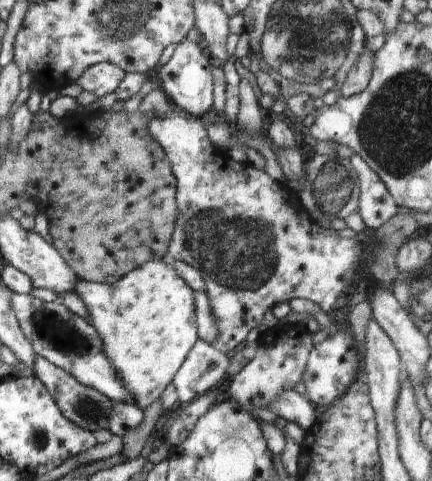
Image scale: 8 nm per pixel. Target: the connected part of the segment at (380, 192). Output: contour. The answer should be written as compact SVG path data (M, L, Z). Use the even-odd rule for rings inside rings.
M354 153L346 164L354 167L358 174L360 187L358 214L367 228L375 231L397 213L398 206L388 192L387 186L358 153Z

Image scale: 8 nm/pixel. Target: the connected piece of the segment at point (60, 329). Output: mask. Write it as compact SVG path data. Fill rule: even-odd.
M24 293L10 295L10 306L37 357L45 358L54 366L68 371L78 382L96 389L111 401L133 402L107 355L103 353L99 332L88 321L69 312L58 300L47 303Z

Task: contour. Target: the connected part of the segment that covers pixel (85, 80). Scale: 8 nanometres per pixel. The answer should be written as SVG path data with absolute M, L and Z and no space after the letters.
M106 61L88 67L76 83L86 92L92 92L100 97L114 92L122 82L124 75L124 70Z

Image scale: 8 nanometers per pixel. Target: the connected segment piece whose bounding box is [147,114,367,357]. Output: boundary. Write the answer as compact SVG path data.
M169 115L164 119L153 118L148 121L147 130L156 139L156 142L164 149L167 159L170 161L172 174L176 177L177 193L177 219L176 226L167 250L167 258L172 260L181 260L186 264L192 265L202 277L205 282L205 291L209 298L212 316L215 318L215 325L217 326L217 339L211 342L213 347L216 347L220 352L223 352L228 357L232 356L238 348L244 345L246 335L253 327L260 324L260 320L264 318L266 310L273 308L280 303L289 303L292 298L306 298L312 300L314 304L318 304L321 310L328 312L336 304L336 300L343 293L347 293L348 284L357 273L359 265L364 264L367 260L367 254L362 251L359 242L353 238L349 238L346 233L337 232L333 229L326 229L319 226L316 221L309 219L304 208L299 193L280 183L271 179L270 176L262 169L256 169L248 162L238 162L227 156L227 153L217 149L216 146L210 142L207 133L207 121L204 118L195 117L194 115L178 116Z

